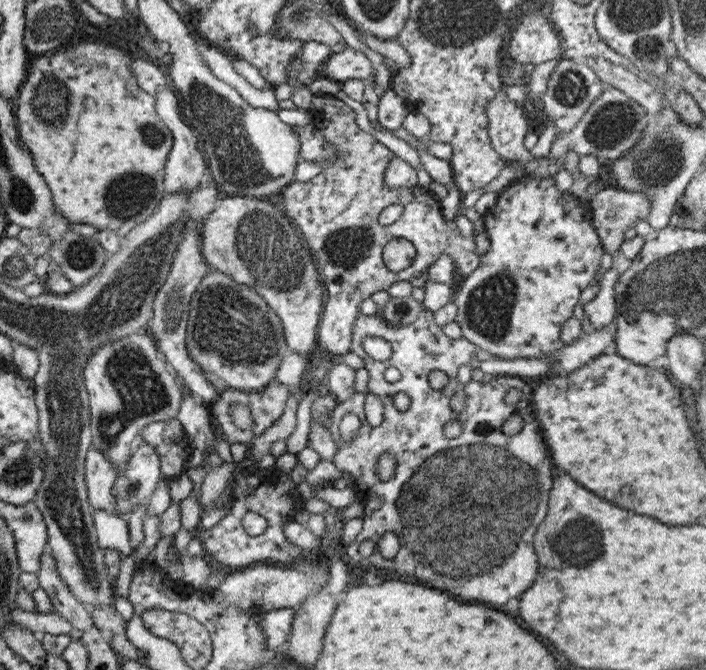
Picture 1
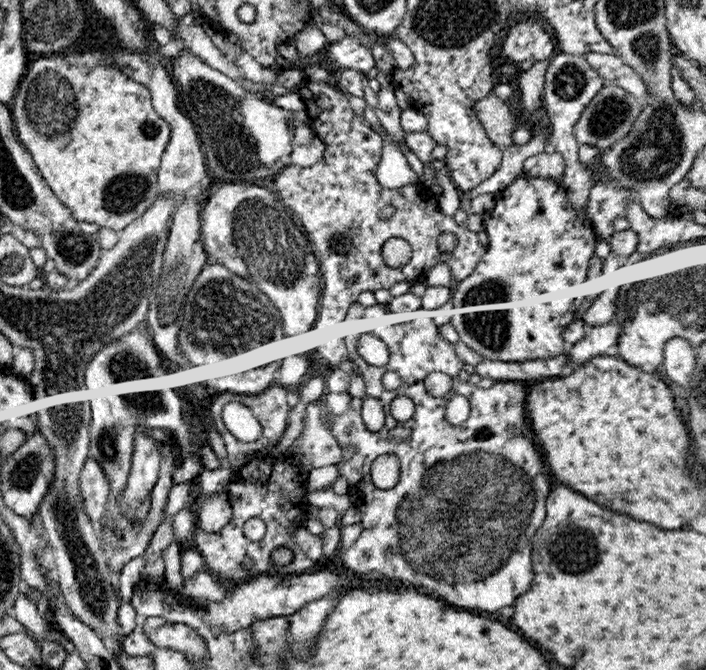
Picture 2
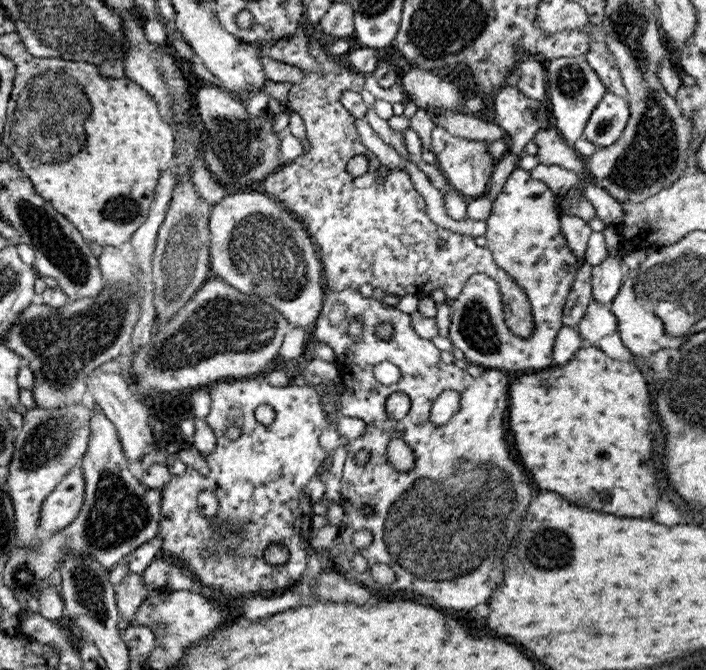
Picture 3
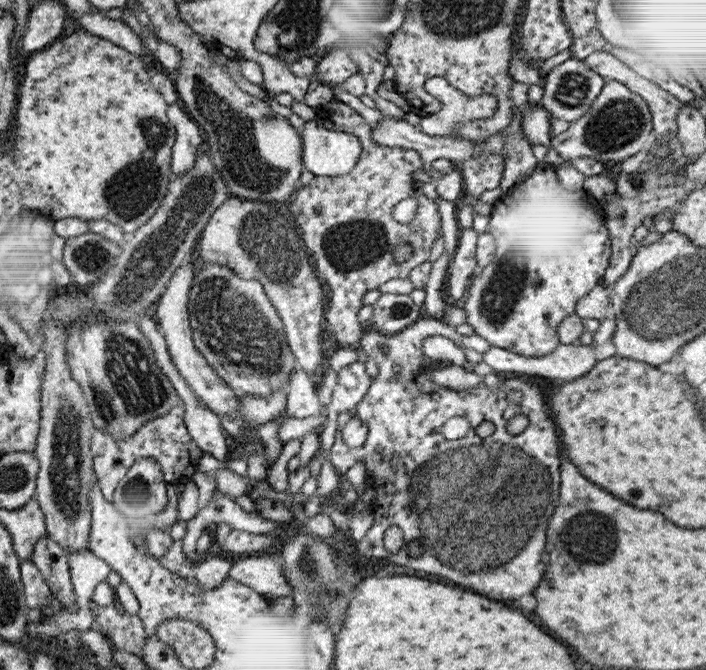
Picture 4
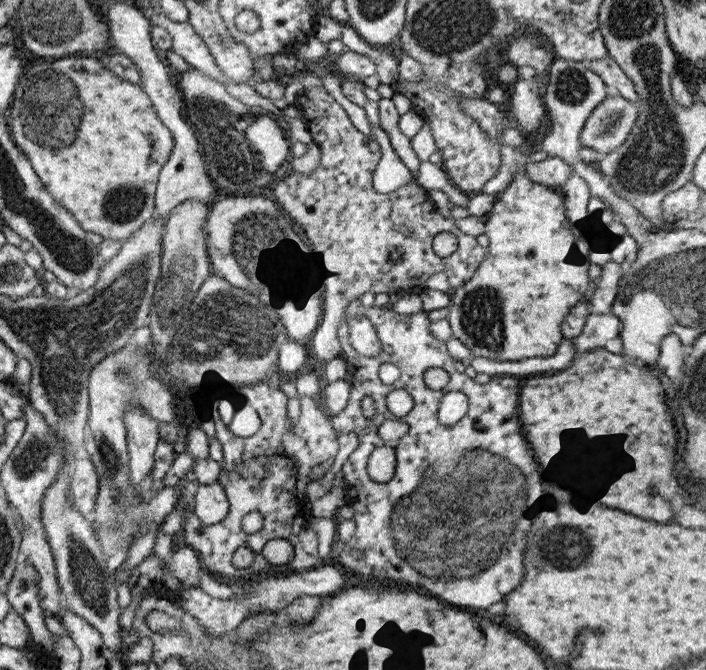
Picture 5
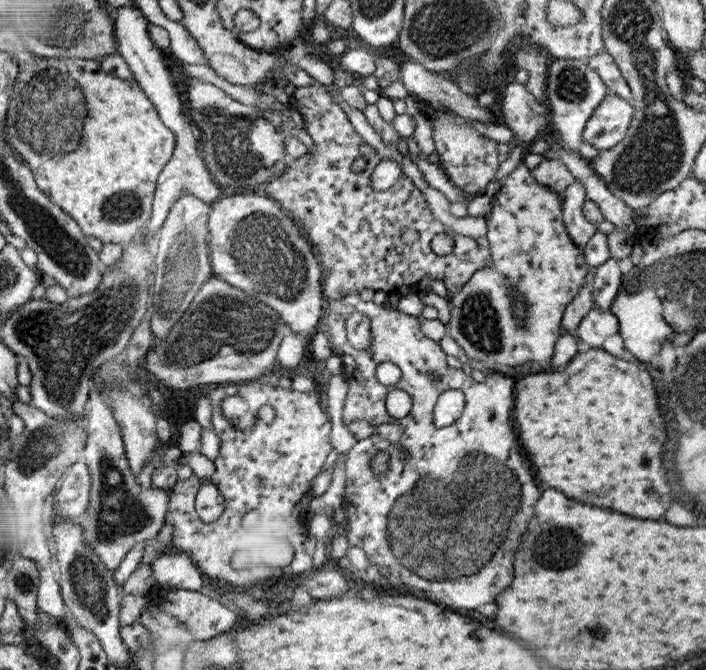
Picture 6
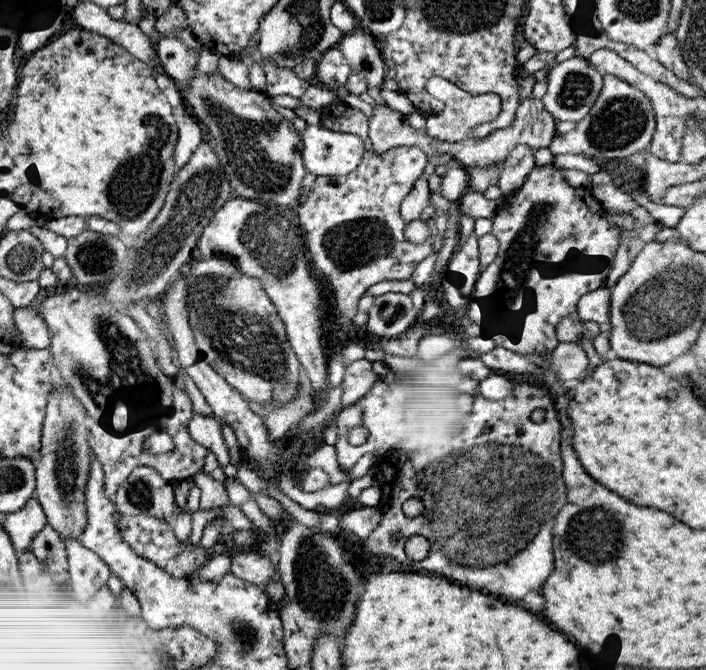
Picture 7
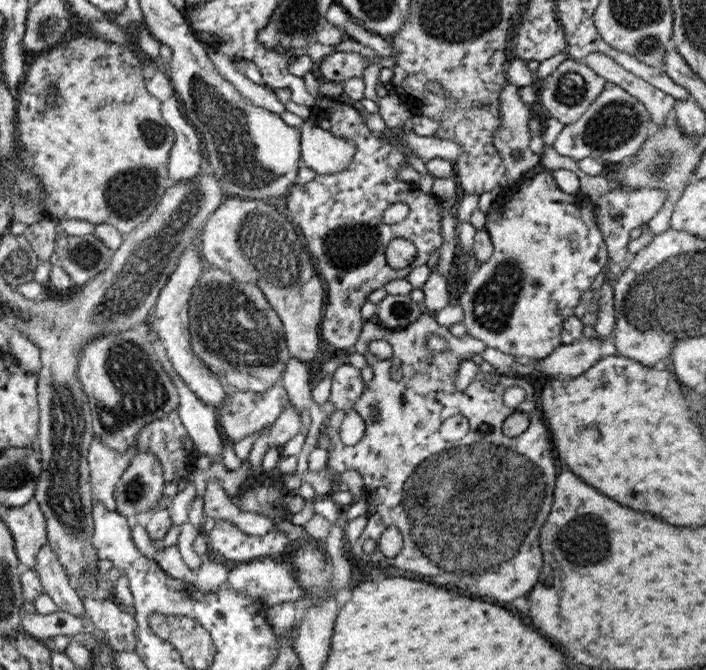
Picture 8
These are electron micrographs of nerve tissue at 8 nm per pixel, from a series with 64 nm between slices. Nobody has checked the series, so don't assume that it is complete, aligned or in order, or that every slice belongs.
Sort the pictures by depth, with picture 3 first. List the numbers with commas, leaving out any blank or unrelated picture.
3, 6, 5, 2, 1, 8, 4, 7

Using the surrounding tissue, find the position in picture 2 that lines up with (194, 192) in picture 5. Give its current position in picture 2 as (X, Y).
(192, 181)

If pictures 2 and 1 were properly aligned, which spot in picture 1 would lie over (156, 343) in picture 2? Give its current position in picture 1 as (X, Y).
(157, 349)

